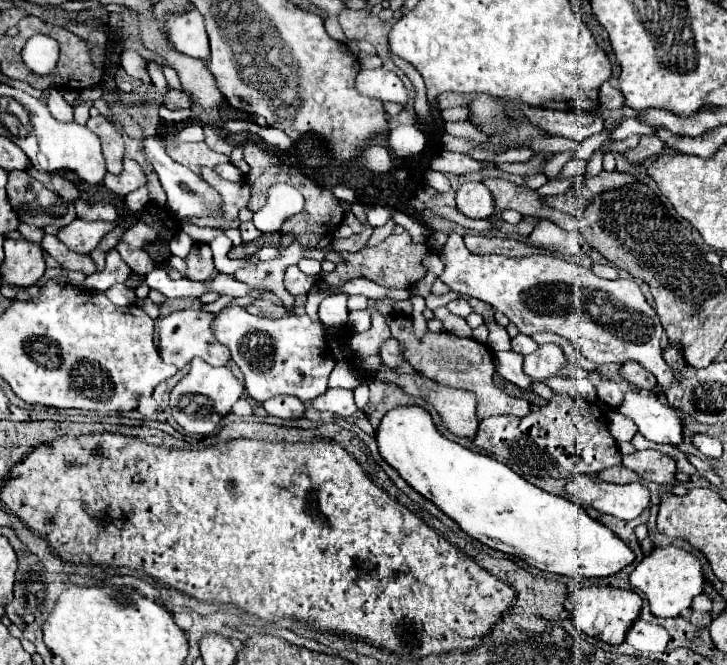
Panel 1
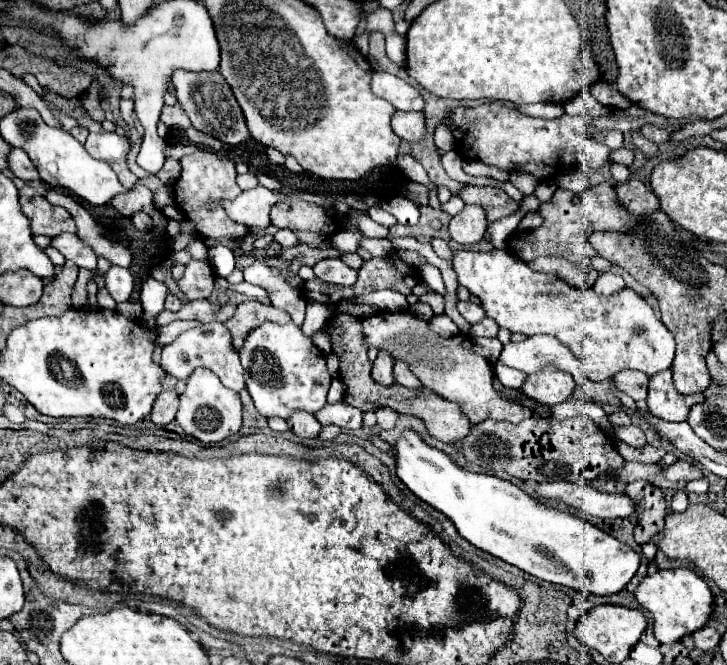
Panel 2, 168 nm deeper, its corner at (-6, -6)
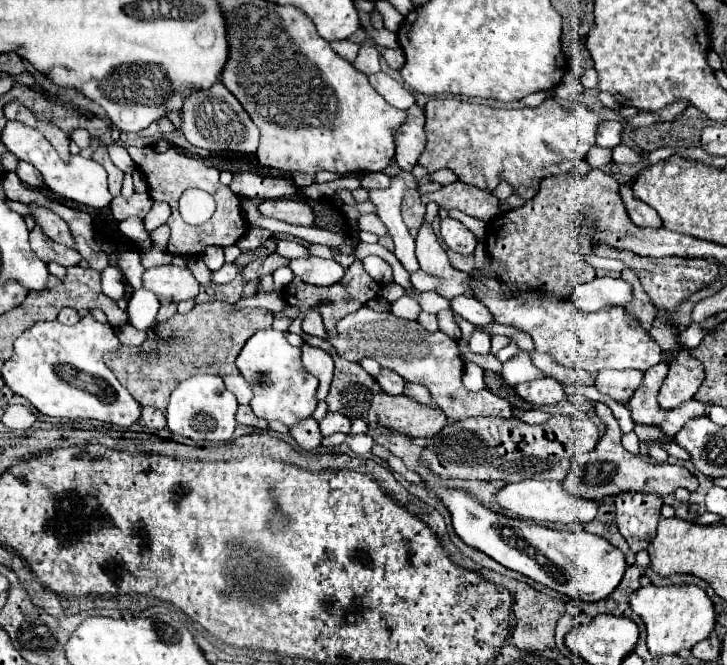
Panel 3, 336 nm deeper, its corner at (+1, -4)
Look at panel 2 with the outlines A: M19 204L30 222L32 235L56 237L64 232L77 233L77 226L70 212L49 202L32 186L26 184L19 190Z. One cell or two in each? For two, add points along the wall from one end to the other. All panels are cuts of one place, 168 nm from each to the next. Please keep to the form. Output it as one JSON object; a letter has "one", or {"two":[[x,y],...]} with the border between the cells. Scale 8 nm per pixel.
{"A":"one"}

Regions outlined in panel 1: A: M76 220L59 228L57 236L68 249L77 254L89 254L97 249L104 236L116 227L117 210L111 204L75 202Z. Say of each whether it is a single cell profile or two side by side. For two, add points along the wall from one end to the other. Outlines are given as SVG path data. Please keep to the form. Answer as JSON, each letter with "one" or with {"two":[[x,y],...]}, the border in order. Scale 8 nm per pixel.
{"A":{"two":[[77,217],[96,220],[114,223]]}}

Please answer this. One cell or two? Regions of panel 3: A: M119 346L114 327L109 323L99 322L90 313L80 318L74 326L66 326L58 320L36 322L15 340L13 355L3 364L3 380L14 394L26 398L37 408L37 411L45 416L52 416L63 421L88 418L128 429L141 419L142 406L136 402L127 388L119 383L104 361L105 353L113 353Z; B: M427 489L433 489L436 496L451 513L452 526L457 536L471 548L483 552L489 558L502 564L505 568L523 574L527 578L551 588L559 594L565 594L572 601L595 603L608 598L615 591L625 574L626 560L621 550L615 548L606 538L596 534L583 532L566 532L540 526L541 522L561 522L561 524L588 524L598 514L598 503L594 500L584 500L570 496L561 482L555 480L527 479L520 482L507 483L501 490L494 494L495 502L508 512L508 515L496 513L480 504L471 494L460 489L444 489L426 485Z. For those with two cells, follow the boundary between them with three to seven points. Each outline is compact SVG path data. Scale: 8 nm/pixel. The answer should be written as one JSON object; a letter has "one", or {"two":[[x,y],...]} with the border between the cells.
{"A":"one","B":{"two":[[507,515],[529,519],[539,525]]}}

